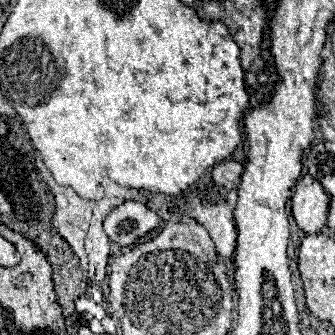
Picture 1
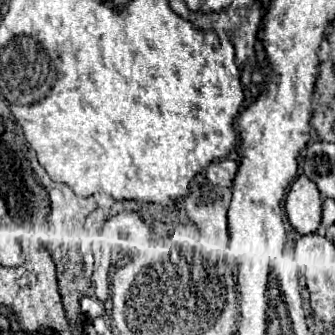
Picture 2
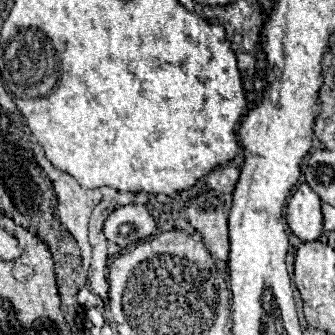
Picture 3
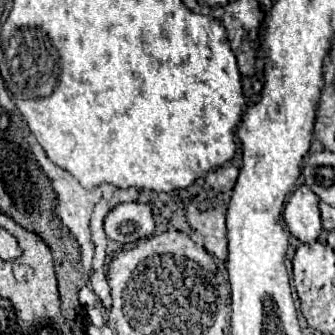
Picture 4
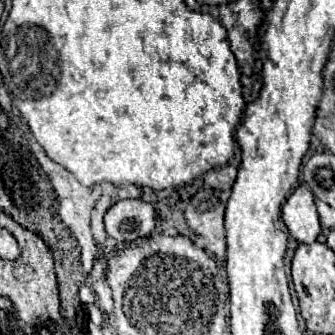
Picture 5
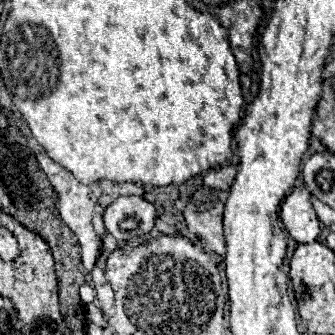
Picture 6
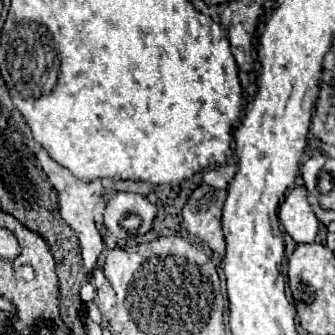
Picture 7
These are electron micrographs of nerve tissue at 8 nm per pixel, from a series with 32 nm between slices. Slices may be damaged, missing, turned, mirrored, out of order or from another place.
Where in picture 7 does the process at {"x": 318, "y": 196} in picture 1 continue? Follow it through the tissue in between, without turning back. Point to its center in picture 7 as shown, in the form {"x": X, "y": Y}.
{"x": 297, "y": 217}

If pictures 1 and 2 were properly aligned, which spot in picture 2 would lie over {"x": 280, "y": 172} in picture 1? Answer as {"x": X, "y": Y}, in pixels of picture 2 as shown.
{"x": 276, "y": 172}

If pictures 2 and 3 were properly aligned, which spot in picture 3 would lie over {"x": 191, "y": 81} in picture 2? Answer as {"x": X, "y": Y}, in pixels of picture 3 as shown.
{"x": 197, "y": 75}

